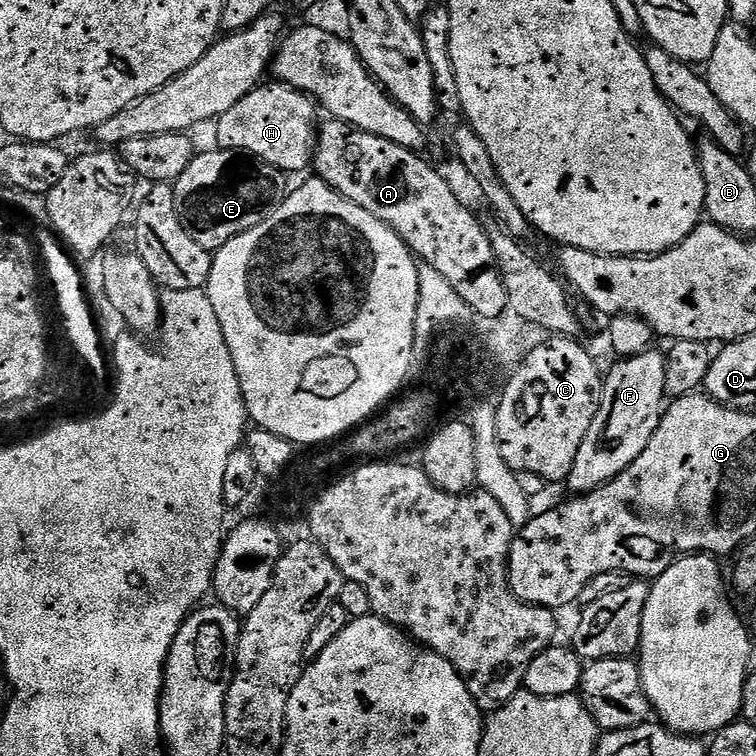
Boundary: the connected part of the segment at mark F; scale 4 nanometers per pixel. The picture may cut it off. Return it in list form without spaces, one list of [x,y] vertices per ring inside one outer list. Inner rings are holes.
[[[649,350],[637,356],[617,359],[617,364],[609,372],[607,369],[598,414],[594,414],[594,422],[590,422],[586,442],[582,442],[578,458],[574,458],[574,466],[566,481],[569,493],[583,494],[601,488],[606,482],[618,478],[618,474],[622,474],[622,470],[630,467],[634,458],[646,450],[660,417],[664,415],[664,358],[663,351]]]

